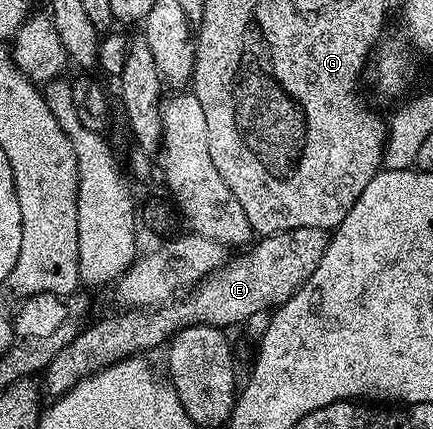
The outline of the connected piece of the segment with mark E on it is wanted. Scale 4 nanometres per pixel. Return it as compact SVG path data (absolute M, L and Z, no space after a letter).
M293 228L268 234L258 241L243 252L248 254L228 261L165 306L151 311L131 308L126 312L119 312L123 314L116 318L103 318L100 322L93 323L88 330L87 327L80 329L79 335L65 344L65 348L61 348L61 352L57 352L57 356L53 356L48 364L45 371L46 393L48 390L52 399L61 398L81 379L106 366L147 352L143 350L151 350L159 345L162 347L177 332L190 326L228 328L227 326L235 326L238 322L246 323L255 314L274 311L288 302L305 284L305 280L309 280L309 276L313 276L317 264L321 264L321 256L325 256L329 234L321 228Z

